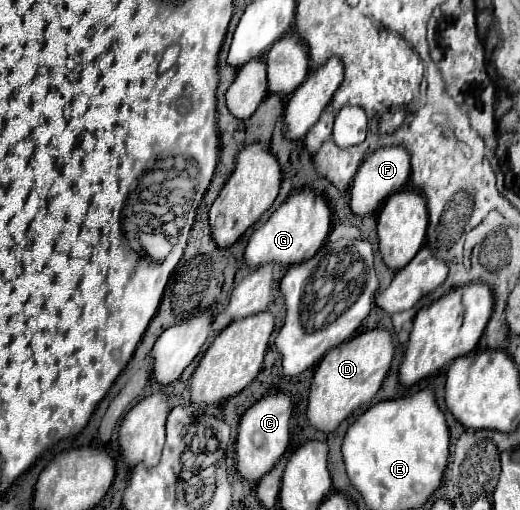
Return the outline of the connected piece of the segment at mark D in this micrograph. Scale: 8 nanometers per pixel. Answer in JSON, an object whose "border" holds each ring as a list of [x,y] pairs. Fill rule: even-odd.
{"border":[[[368,329],[344,345],[330,349],[320,361],[308,397],[306,415],[312,427],[322,431],[334,431],[354,409],[370,403],[380,389],[394,357],[394,341],[386,329]]]}

